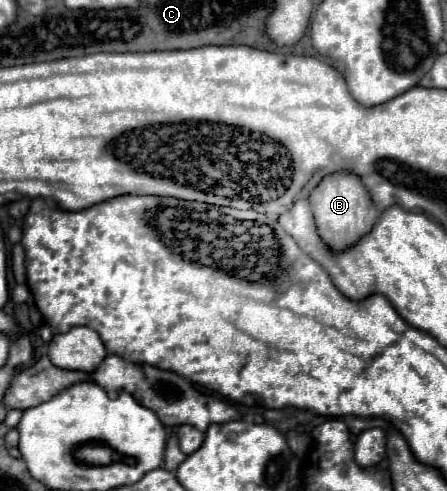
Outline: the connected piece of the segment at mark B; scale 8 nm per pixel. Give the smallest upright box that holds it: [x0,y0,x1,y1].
[309,171,379,251]

